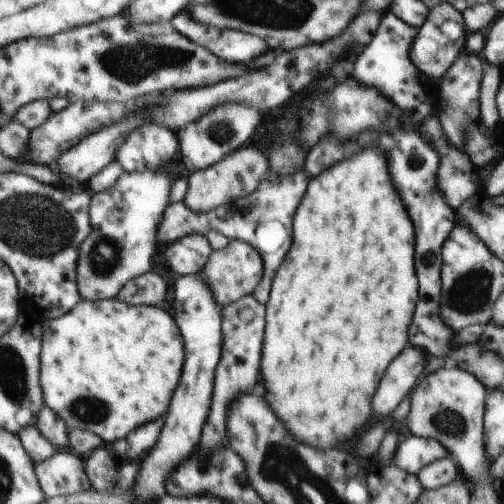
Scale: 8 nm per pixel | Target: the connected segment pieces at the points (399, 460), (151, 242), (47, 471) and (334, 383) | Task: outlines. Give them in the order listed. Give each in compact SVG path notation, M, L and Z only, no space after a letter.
M402 436L393 455L394 465L405 472L416 475L424 466L450 454L436 440Z
M147 167L144 171L124 171L110 189L92 194L89 218L94 218L94 230L85 239L86 246L81 246L82 270L77 270L77 282L82 282L81 299L114 298L131 281L150 272L172 182L175 176L168 167Z
M56 452L46 461L34 463L33 468L41 490L46 490L46 499L91 488L88 475L84 474L84 462L72 452Z
M376 146L364 148L358 154L324 170L322 174L318 174L318 178L312 178L308 182L306 194L303 196L304 198L296 210L296 216L294 216L292 248L286 254L282 266L278 268L278 272L274 276L272 292L269 293L269 300L265 305L266 332L264 332L264 350L262 350L262 378L270 386L266 386L264 398L270 404L270 408L276 412L276 416L280 416L280 420L290 428L292 434L296 434L296 438L300 442L306 442L306 444L318 446L318 448L332 448L338 442L352 438L354 432L358 428L362 428L362 424L370 416L370 400L380 384L380 378L384 376L388 364L406 346L408 324L412 320L414 306L418 300L418 280L416 280L416 272L414 272L414 228L412 228L412 220L410 220L396 188L392 186L386 154Z

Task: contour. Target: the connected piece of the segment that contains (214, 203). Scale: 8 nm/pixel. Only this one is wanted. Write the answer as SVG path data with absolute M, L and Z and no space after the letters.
M244 146L219 161L209 169L192 173L188 178L189 188L183 201L185 206L196 213L208 213L218 206L228 205L240 198L249 196L257 190L264 178L267 178L269 163L262 150L257 146Z

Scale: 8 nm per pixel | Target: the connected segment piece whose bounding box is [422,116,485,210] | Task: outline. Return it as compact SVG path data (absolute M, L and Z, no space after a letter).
M434 116L426 120L422 132L432 140L436 150L440 152L442 166L438 174L438 186L450 209L459 210L470 196L481 192L485 186L480 173L466 152L446 144L446 140L442 138L442 130L438 128L438 120Z

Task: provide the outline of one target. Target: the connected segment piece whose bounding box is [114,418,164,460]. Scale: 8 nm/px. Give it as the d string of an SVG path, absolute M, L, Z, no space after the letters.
M158 418L154 422L138 426L127 437L123 437L114 443L116 455L120 459L130 458L130 460L136 460L138 456L146 454L148 450L153 450L158 443L162 426L164 426L164 418Z

